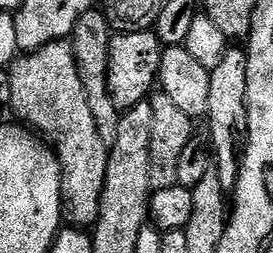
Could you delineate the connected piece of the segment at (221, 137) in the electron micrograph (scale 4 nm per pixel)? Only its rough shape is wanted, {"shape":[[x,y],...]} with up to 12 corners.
{"shape":[[246,51],[210,71],[212,171],[238,185],[248,134]]}

